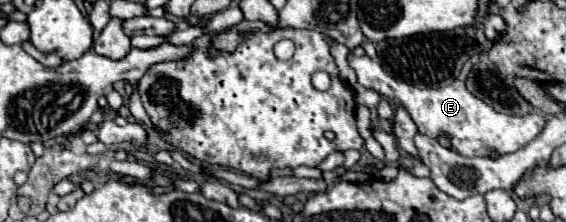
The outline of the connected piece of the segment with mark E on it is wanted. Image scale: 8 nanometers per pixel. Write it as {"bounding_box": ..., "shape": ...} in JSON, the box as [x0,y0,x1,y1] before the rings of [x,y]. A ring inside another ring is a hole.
{"bounding_box":[348,53,546,157],"shape":[[[350,53],[348,63],[356,71],[360,85],[378,91],[386,99],[392,99],[394,105],[406,107],[418,127],[418,133],[426,133],[428,137],[438,137],[438,135],[446,133],[452,141],[452,149],[466,157],[488,155],[490,151],[498,151],[502,155],[514,153],[520,147],[524,147],[526,143],[530,143],[542,131],[542,121],[546,121],[536,111],[526,117],[510,117],[504,113],[494,113],[494,109],[490,109],[490,105],[486,105],[484,101],[478,101],[478,97],[468,93],[464,81],[460,81],[460,79],[456,79],[448,87],[418,89],[416,85],[392,79],[376,61],[372,61],[366,55],[356,57],[354,53]]]}

